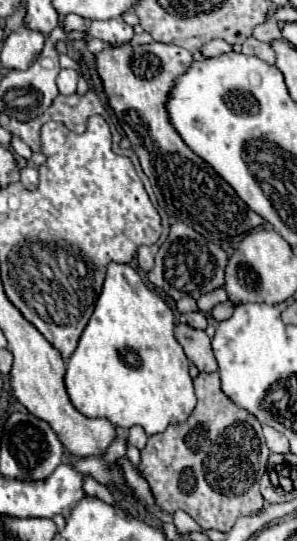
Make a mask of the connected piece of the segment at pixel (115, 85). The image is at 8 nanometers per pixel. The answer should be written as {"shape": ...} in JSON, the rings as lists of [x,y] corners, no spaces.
{"shape":[[[152,42],[136,48],[122,44],[100,52],[96,56],[96,70],[104,82],[104,90],[122,130],[140,158],[152,190],[160,200],[164,200],[168,214],[186,222],[198,230],[198,234],[210,238],[210,242],[218,242],[254,230],[264,222],[264,218],[250,210],[232,186],[186,146],[170,122],[166,102],[174,88],[174,78],[184,74],[190,68],[190,62],[194,62],[192,54],[174,44]]]}

